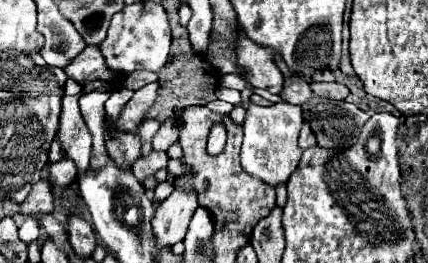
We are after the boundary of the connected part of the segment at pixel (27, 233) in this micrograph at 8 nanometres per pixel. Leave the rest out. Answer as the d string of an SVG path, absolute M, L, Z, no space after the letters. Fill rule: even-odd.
M33 217L25 219L25 223L19 227L19 239L21 239L23 243L27 243L27 245L39 239L39 225L37 225L37 219L33 219Z

